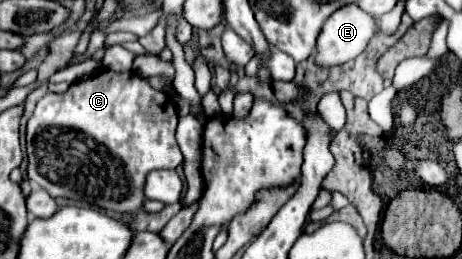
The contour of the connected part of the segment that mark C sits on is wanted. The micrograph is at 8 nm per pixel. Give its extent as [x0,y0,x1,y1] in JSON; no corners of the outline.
[26,70,184,214]

